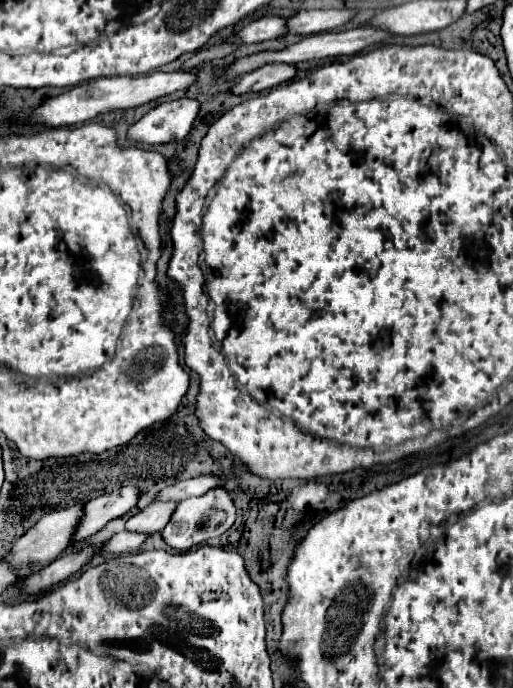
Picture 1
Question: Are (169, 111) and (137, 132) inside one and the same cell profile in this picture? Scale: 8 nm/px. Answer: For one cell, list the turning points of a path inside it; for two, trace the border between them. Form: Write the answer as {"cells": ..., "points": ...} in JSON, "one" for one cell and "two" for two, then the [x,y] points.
{"cells":"one","points":[[152,116]]}

